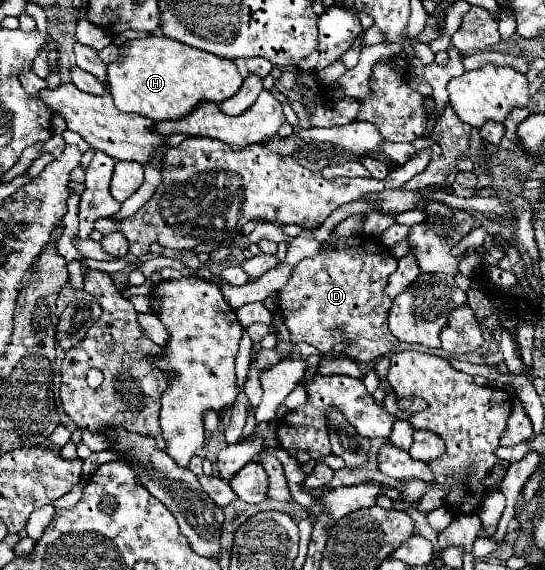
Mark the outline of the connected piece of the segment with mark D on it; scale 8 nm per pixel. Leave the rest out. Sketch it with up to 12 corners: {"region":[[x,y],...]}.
{"region":[[333,231],[277,293],[295,343],[391,353],[397,259]]}

